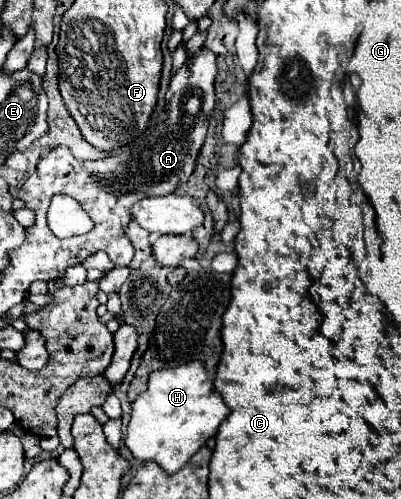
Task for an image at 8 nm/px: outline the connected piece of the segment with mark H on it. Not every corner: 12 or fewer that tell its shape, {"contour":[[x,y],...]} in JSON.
{"contour":[[198,361],[160,369],[126,447],[176,473],[230,415]]}

